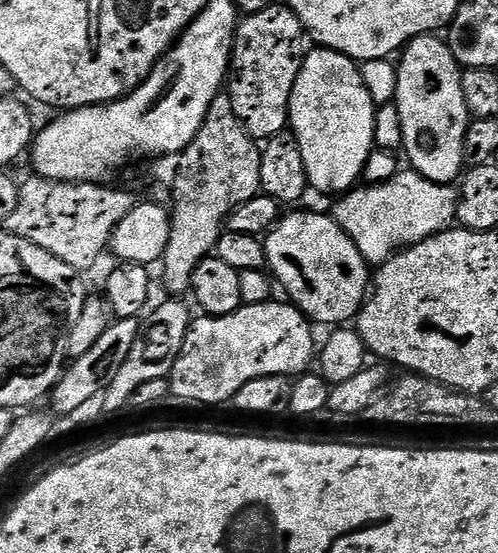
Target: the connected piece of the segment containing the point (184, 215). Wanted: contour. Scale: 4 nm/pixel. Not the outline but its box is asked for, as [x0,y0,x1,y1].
[164,92,262,296]

